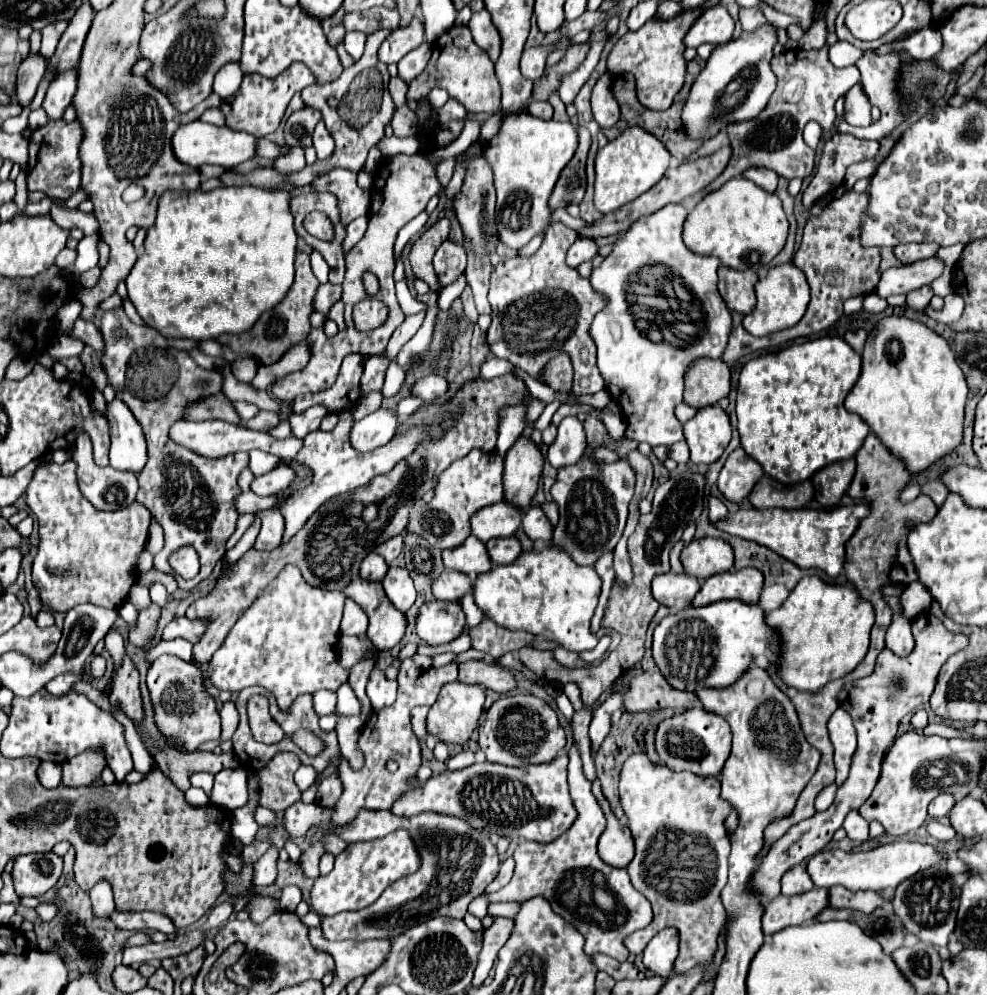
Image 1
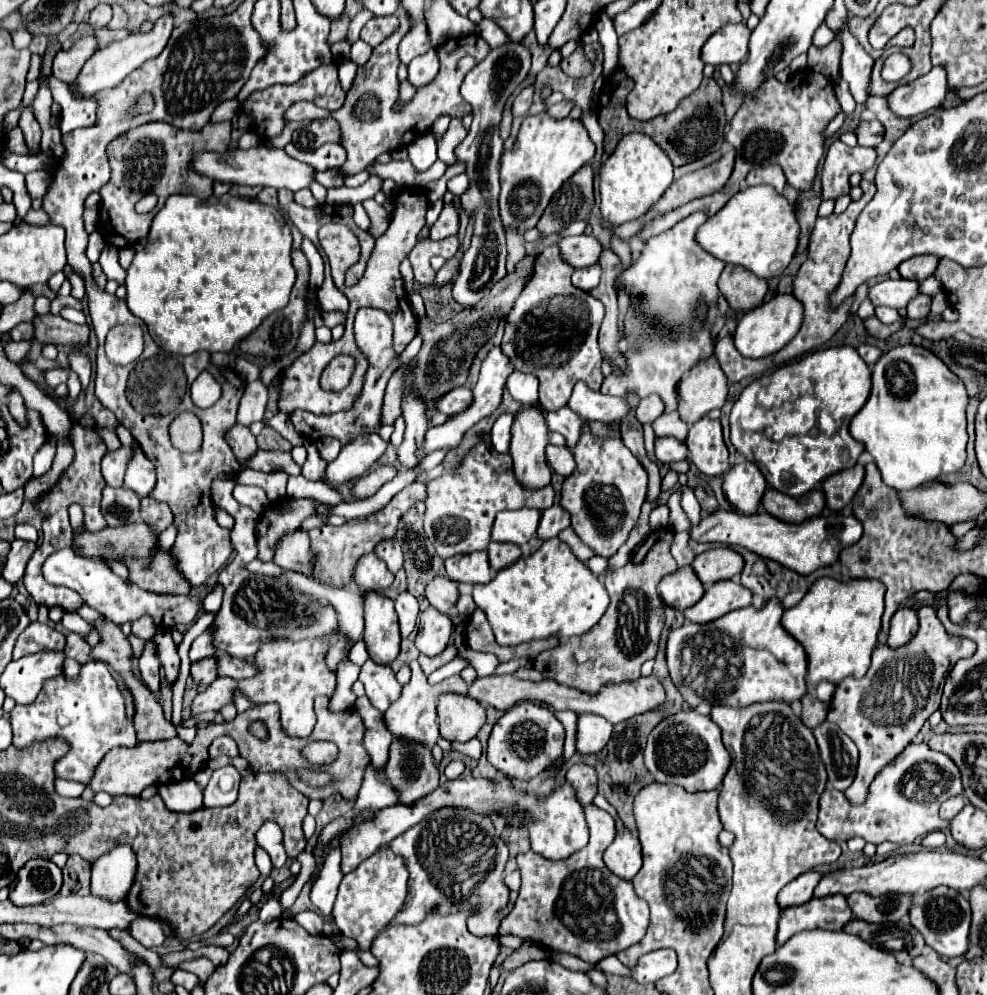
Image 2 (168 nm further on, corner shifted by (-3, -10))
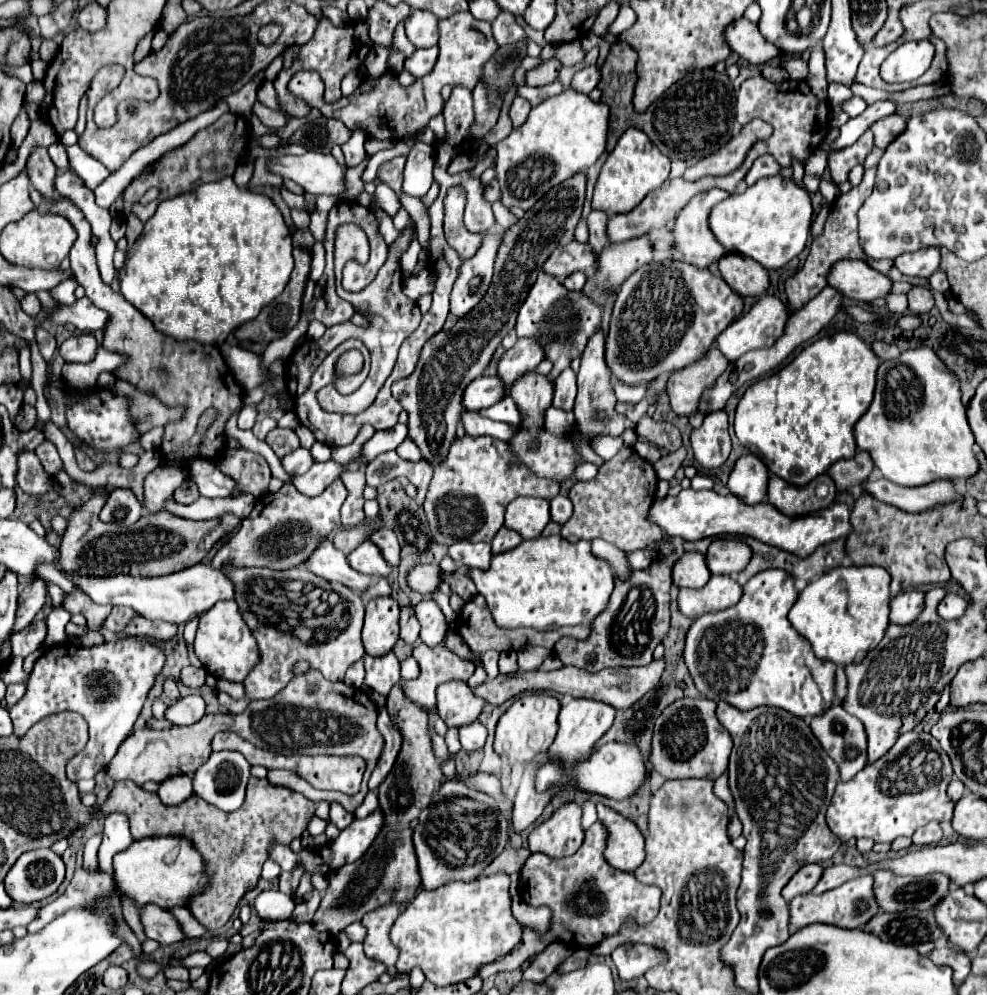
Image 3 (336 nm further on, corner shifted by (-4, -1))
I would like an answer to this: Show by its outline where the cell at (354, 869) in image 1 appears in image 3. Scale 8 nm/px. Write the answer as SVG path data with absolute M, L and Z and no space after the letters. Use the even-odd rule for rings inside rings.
M390 902L390 906L380 906L378 910L366 914L362 924L368 928L368 936L364 940L366 956L382 962L386 968L394 966L398 960L398 946L390 940L390 928L402 912L402 904Z

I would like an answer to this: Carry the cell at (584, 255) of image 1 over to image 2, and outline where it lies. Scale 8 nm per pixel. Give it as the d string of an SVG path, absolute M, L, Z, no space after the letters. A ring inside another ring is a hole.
M593 263L589 267L581 267L573 271L573 285L583 289L583 291L591 291L593 287L597 287L601 279L601 265Z

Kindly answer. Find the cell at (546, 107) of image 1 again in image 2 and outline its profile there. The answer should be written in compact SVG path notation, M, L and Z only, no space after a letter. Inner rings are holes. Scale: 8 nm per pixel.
M563 101L563 103L557 103L557 105L549 105L545 109L545 113L551 115L553 119L565 119L571 109L573 109L573 103L571 101Z

